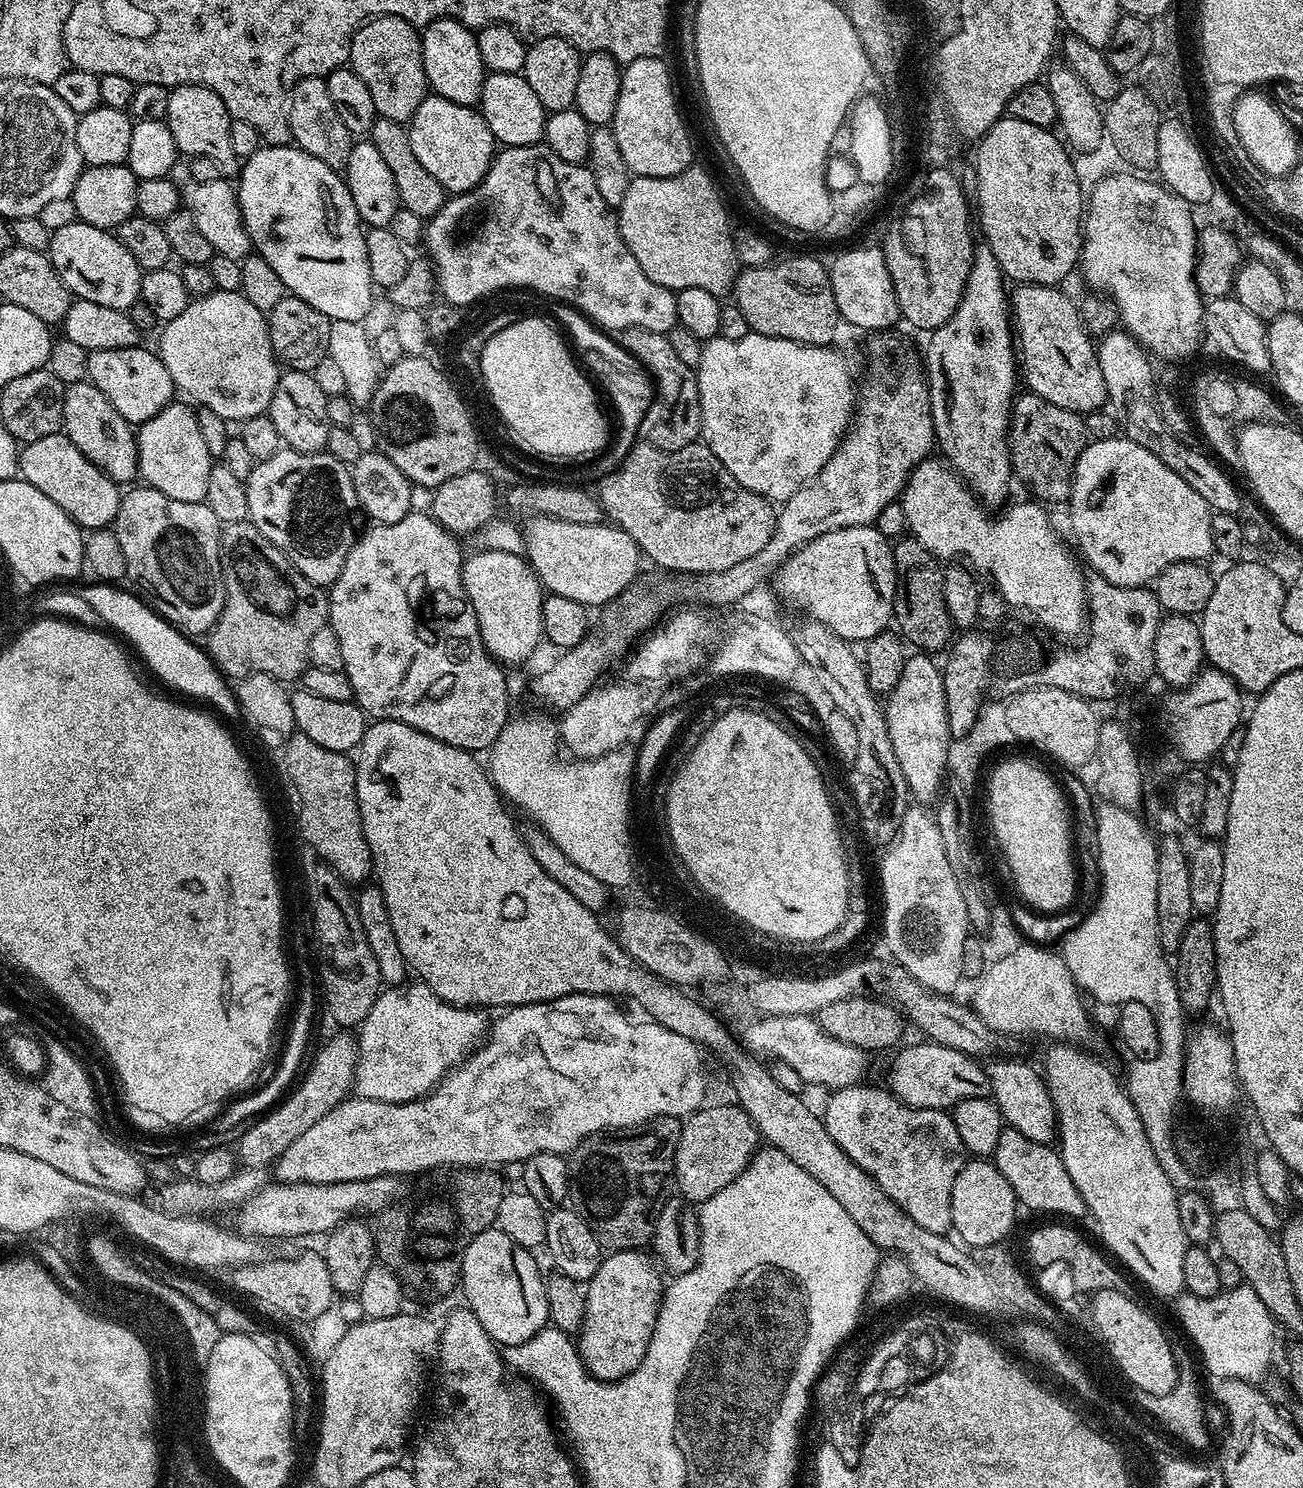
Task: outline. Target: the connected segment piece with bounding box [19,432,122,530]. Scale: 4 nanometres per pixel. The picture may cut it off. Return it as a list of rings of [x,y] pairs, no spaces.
[[[60,432],[21,447],[19,475],[30,482],[30,486],[42,490],[50,502],[62,506],[62,510],[66,510],[66,514],[81,529],[106,528],[116,519],[122,495],[121,485],[94,466],[94,462],[90,462],[90,458],[86,458],[86,454],[82,454],[69,437]]]

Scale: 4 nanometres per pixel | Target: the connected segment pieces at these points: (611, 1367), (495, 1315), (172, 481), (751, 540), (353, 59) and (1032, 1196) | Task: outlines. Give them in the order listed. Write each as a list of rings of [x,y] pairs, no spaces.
[[[609,1251],[586,1282],[586,1314],[578,1333],[578,1351],[580,1361],[594,1379],[621,1380],[638,1370],[642,1358],[646,1358],[666,1287],[660,1276],[657,1261],[647,1251]]]
[[[493,1226],[479,1232],[462,1253],[460,1284],[467,1307],[482,1322],[482,1330],[497,1345],[521,1344],[538,1334],[549,1323],[545,1273],[540,1273],[529,1249],[518,1246]]]
[[[187,403],[184,404],[167,404],[162,411],[154,414],[154,418],[139,425],[136,432],[138,476],[147,487],[170,498],[178,498],[178,502],[203,504],[206,501],[206,490],[210,487],[214,457],[210,450],[206,450],[206,442],[198,431],[196,412],[188,409]]]
[[[703,442],[687,444],[682,450],[663,452],[652,444],[633,444],[616,472],[599,481],[598,504],[609,521],[621,528],[640,547],[641,553],[668,574],[710,574],[730,570],[746,558],[754,558],[776,529],[776,512],[769,501],[746,490],[724,469],[722,462]]]
[[[374,16],[371,20],[364,21],[352,35],[348,47],[348,64],[352,72],[358,74],[358,78],[362,78],[362,82],[370,89],[374,110],[381,120],[393,120],[407,125],[418,110],[418,106],[422,106],[424,97],[429,95],[428,79],[420,53],[420,37],[417,25],[406,22],[401,16]]]
[[[1005,1127],[990,1160],[996,1165],[1002,1178],[1010,1182],[1017,1201],[1023,1207],[1025,1204],[1032,1212],[1057,1212],[1060,1216],[1085,1215],[1082,1194],[1078,1194],[1078,1186],[1070,1182],[1070,1174],[1066,1174],[1066,1166],[1055,1147],[1030,1142],[1026,1134],[1018,1134],[1018,1130]]]

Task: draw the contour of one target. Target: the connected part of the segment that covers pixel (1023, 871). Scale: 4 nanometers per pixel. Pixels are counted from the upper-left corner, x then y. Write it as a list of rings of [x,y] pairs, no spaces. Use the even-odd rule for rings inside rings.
[[[1028,760],[1002,761],[988,780],[988,820],[992,823],[996,844],[1012,871],[1012,880],[1020,891],[1019,899],[1038,913],[1060,913],[1067,909],[1076,896],[1077,861],[1074,859],[1070,812],[1057,777],[1052,772],[1043,772],[1038,765],[1031,764]]]

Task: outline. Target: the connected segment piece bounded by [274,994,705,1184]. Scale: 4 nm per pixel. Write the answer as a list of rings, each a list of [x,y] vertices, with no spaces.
[[[574,994],[573,996],[563,996],[558,1001],[559,1006],[549,1002],[546,1004],[519,1004],[517,1008],[507,1009],[497,1020],[491,1021],[490,1027],[486,1033],[486,1039],[471,1054],[464,1057],[455,1068],[441,1078],[440,1083],[428,1093],[427,1096],[420,1097],[419,1100],[411,1100],[405,1104],[387,1104],[386,1102],[378,1102],[377,1100],[362,1100],[359,1098],[349,1098],[343,1100],[338,1106],[334,1106],[334,1110],[330,1110],[330,1114],[325,1114],[322,1118],[318,1118],[318,1122],[314,1122],[314,1126],[310,1126],[310,1130],[306,1130],[306,1134],[301,1134],[298,1138],[294,1138],[294,1142],[290,1142],[287,1150],[277,1158],[274,1165],[274,1176],[281,1184],[297,1184],[298,1182],[306,1182],[307,1184],[341,1184],[342,1182],[354,1182],[355,1180],[365,1180],[366,1178],[378,1178],[379,1176],[399,1176],[407,1178],[411,1172],[424,1172],[427,1168],[440,1168],[443,1164],[460,1164],[456,1166],[505,1166],[510,1162],[526,1161],[534,1154],[542,1154],[543,1152],[558,1152],[561,1154],[571,1154],[581,1142],[592,1136],[595,1132],[603,1132],[614,1128],[632,1128],[635,1124],[644,1124],[648,1120],[653,1120],[659,1116],[675,1116],[677,1118],[687,1118],[705,1103],[704,1100],[704,1060],[701,1049],[694,1042],[690,1042],[690,1038],[682,1038],[682,1034],[674,1034],[674,1030],[666,1030],[666,1026],[655,1022],[647,1022],[648,1024],[635,1024],[632,1020],[624,1017],[624,1012],[619,1008],[615,999],[606,996],[595,996],[594,994]]]

